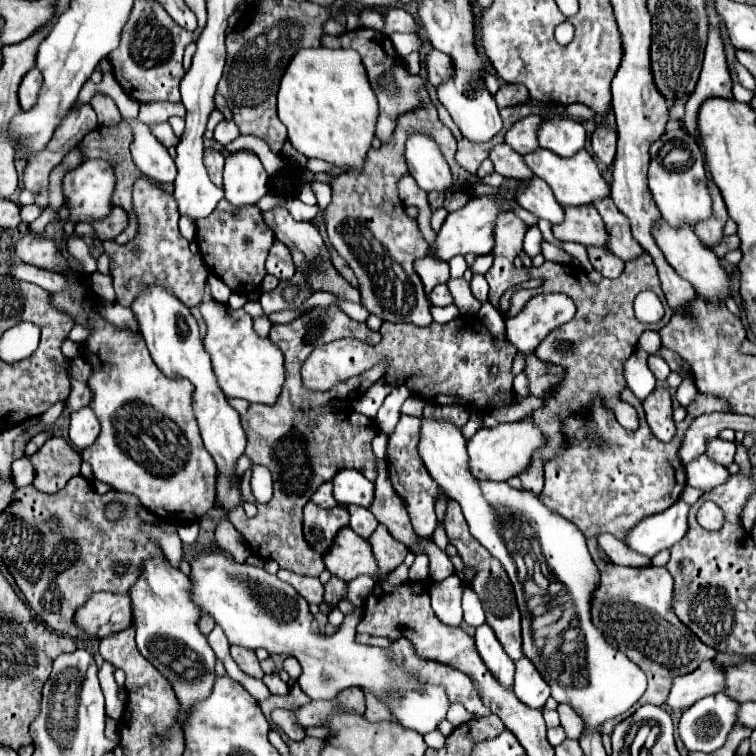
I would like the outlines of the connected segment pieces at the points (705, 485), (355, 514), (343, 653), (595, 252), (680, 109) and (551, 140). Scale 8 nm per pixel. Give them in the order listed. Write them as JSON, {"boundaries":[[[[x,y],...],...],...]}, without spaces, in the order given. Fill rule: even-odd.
{"boundaries":[[[[706,453],[698,455],[696,459],[692,459],[686,465],[686,477],[688,477],[688,485],[710,491],[716,485],[722,485],[728,479],[728,469],[718,465],[716,461],[712,461],[710,457],[706,457]]],[[[350,505],[348,511],[350,511],[350,527],[352,527],[360,537],[368,539],[368,537],[374,533],[374,529],[378,527],[376,517],[374,517],[374,515],[370,513],[370,509],[366,509],[366,507],[354,507],[354,505]]],[[[202,551],[198,553],[190,563],[190,597],[194,605],[200,609],[202,615],[208,615],[216,621],[218,627],[224,629],[230,645],[240,645],[248,649],[264,647],[268,653],[280,653],[280,655],[292,655],[302,665],[302,675],[298,677],[298,685],[310,699],[334,699],[342,689],[346,687],[360,687],[368,689],[376,699],[388,705],[390,713],[398,719],[400,725],[414,729],[418,733],[430,733],[434,731],[440,721],[446,719],[446,713],[450,709],[450,701],[446,695],[446,689],[440,685],[422,685],[418,683],[410,671],[406,671],[402,665],[398,665],[394,653],[390,649],[380,649],[372,645],[360,645],[356,643],[356,626],[362,617],[362,609],[354,609],[352,613],[344,615],[340,629],[332,635],[324,635],[316,631],[316,623],[312,621],[314,616],[310,613],[309,604],[292,589],[292,585],[280,581],[276,575],[270,575],[264,567],[248,565],[248,563],[236,563],[230,555],[224,555],[224,551]],[[250,583],[256,583],[262,591],[272,591],[276,595],[272,597],[274,605],[280,605],[278,609],[270,609],[262,605],[262,599],[256,595],[256,591],[250,589]]],[[[586,247],[588,259],[596,271],[600,271],[608,279],[616,279],[624,271],[624,261],[614,257],[606,247]]],[[[684,95],[680,99],[677,99],[674,105],[669,109],[669,115],[673,120],[682,119],[685,114],[685,104],[690,95]]],[[[568,117],[544,119],[538,127],[538,143],[544,149],[560,157],[572,157],[586,143],[586,131],[582,123]]]]}

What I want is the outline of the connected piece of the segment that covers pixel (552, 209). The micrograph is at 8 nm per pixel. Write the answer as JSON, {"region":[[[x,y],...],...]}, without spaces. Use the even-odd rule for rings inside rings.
{"region":[[[538,177],[520,181],[520,185],[516,187],[516,201],[526,211],[550,223],[560,223],[564,219],[562,205],[554,199],[552,189]]]}

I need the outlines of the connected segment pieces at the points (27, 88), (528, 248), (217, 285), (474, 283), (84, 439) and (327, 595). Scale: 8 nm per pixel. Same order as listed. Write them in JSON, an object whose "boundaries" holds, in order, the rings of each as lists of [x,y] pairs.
{"boundaries":[[[[36,67],[30,69],[30,71],[24,75],[24,79],[22,79],[22,83],[20,83],[20,91],[18,91],[20,105],[22,105],[24,111],[28,111],[28,109],[32,109],[32,107],[36,105],[42,85],[44,85],[42,73],[40,73]]],[[[534,225],[526,231],[526,237],[524,237],[524,251],[534,257],[536,253],[542,253],[542,235],[540,235],[540,229]]],[[[210,275],[208,277],[208,285],[210,285],[210,293],[212,293],[212,297],[216,299],[216,301],[220,301],[220,303],[228,303],[228,297],[230,297],[230,287],[220,279],[220,277],[216,277],[216,275]]],[[[474,275],[472,281],[470,281],[470,287],[472,287],[472,295],[480,303],[486,303],[488,301],[488,283],[486,283],[484,275]]],[[[84,407],[76,413],[72,413],[72,417],[70,417],[70,443],[76,449],[80,449],[80,451],[88,449],[90,445],[96,443],[98,435],[100,435],[100,423],[98,423],[96,415],[92,413],[92,409]]],[[[332,577],[324,585],[324,601],[326,603],[336,603],[344,595],[344,591],[346,591],[346,583],[340,581],[340,579],[336,579],[336,577]]]]}

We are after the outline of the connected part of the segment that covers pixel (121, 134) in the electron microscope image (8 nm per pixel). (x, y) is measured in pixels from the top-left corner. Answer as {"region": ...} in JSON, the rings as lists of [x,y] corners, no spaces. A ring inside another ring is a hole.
{"region":[[[120,123],[120,125],[114,125],[114,127],[102,127],[102,129],[94,129],[90,131],[82,143],[78,145],[80,151],[82,151],[82,159],[88,161],[88,159],[104,159],[112,165],[114,169],[114,175],[116,175],[116,191],[112,195],[112,203],[114,206],[120,206],[128,213],[128,227],[118,235],[118,241],[120,245],[128,243],[134,235],[136,235],[136,215],[134,213],[134,208],[132,205],[132,188],[134,184],[134,179],[140,177],[142,173],[136,169],[132,157],[130,157],[130,143],[132,143],[132,133],[128,129],[128,125]]]}

